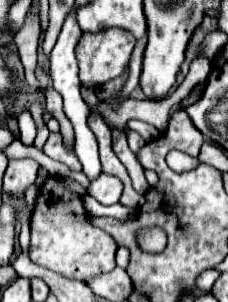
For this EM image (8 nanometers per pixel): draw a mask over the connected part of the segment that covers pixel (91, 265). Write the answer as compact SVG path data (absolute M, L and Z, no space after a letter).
M50 177L40 189L40 197L30 223L30 259L54 273L60 273L66 279L88 281L114 269L116 249L118 247L110 235L88 223L82 199L68 191L60 177Z

